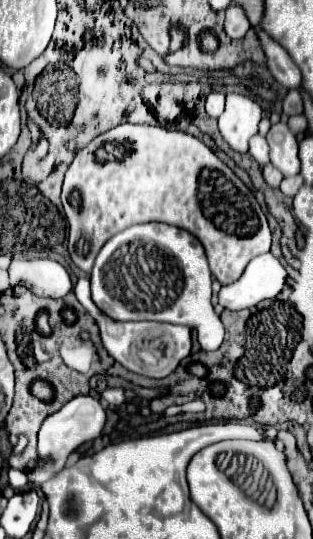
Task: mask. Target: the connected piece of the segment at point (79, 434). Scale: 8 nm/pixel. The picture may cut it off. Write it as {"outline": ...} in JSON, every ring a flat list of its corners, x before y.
{"outline":[[108,388,100,393,100,399,91,395,80,395,71,399,69,403,65,403,59,411,47,415,41,423,39,433,37,433,37,439,39,439,37,465,33,469,25,471,29,483,35,485,35,487,41,487,57,471,63,469,69,453,73,453,79,445,83,445,87,441,95,441,97,437,101,437,105,421,107,421,107,411,100,401,107,401,109,405,123,405,128,403,124,393,125,390,121,388]]}

